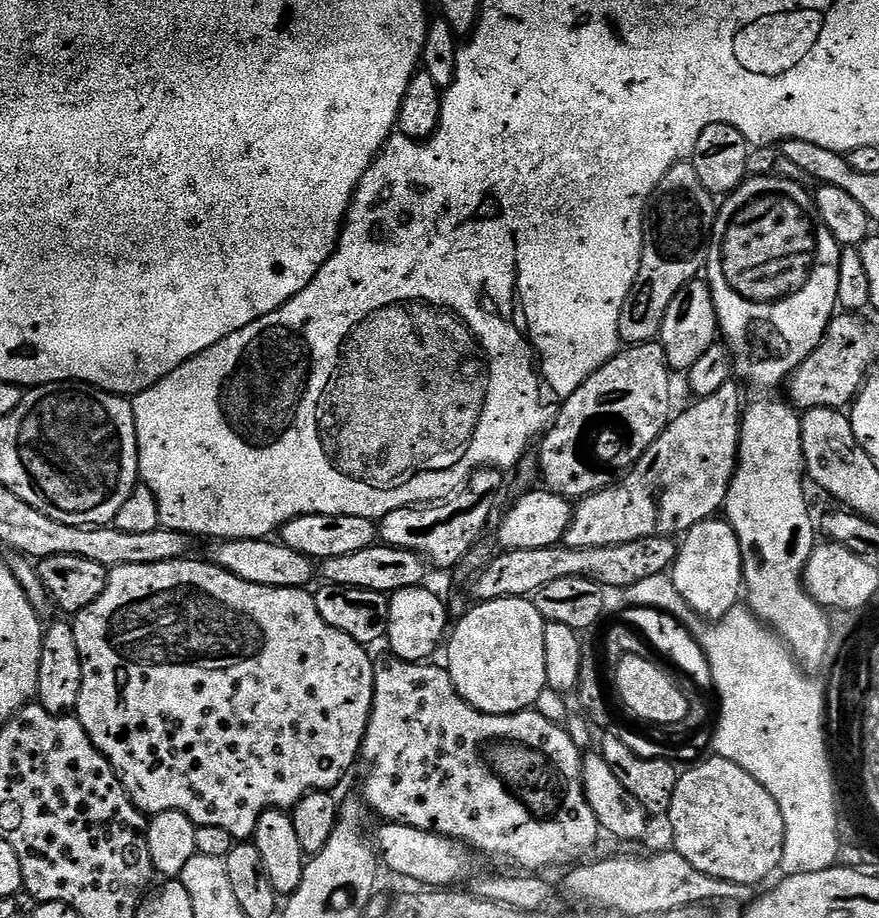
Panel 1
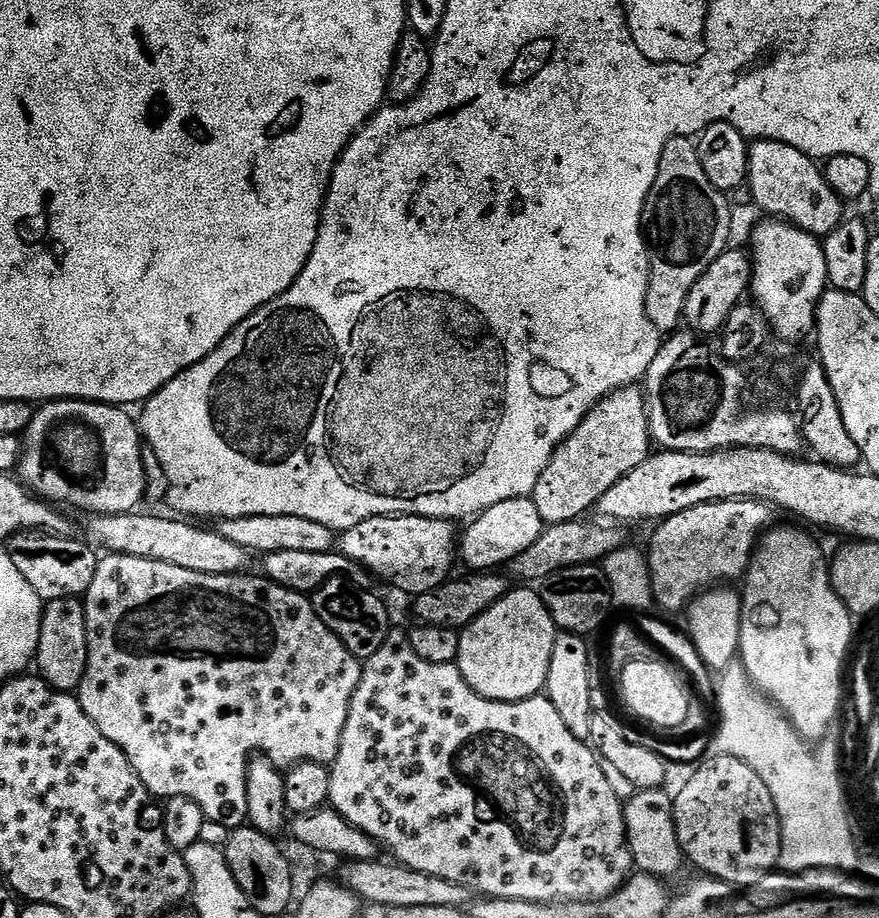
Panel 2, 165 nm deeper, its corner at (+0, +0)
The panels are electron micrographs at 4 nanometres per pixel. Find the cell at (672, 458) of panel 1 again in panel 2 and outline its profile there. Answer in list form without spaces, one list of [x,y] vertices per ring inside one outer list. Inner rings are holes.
[[[583,519],[550,524],[544,529],[544,533],[530,546],[530,550],[522,550],[518,558],[514,558],[510,565],[513,577],[517,576],[520,582],[538,582],[546,578],[546,574],[554,574],[563,568],[570,566],[582,566],[583,564],[599,565],[611,552],[617,552],[625,543],[624,536],[616,526],[600,524],[584,524]],[[608,527],[608,528],[603,528]],[[617,528],[617,529],[616,529]],[[532,580],[532,581],[528,581]]]

